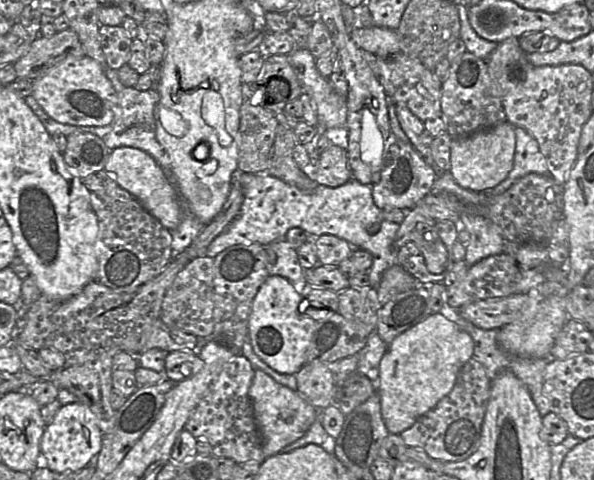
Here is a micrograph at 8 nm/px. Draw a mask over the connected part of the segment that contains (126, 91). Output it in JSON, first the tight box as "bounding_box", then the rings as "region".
{"bounding_box":[24,66,175,186],"region":[[[109,66],[105,67],[105,74],[112,83],[112,86],[116,92],[114,119],[110,124],[105,126],[81,127],[69,124],[62,124],[51,118],[38,104],[38,102],[32,95],[26,96],[24,100],[26,104],[32,109],[34,114],[40,119],[50,135],[63,134],[65,136],[69,136],[74,132],[86,132],[94,134],[102,139],[109,150],[113,150],[118,147],[133,147],[140,149],[154,158],[154,160],[164,171],[170,183],[175,186],[174,176],[172,170],[170,169],[169,156],[156,139],[154,109],[160,99],[158,90],[153,87],[146,91],[140,91],[135,87],[126,87],[119,80],[118,69],[115,70]]]}

